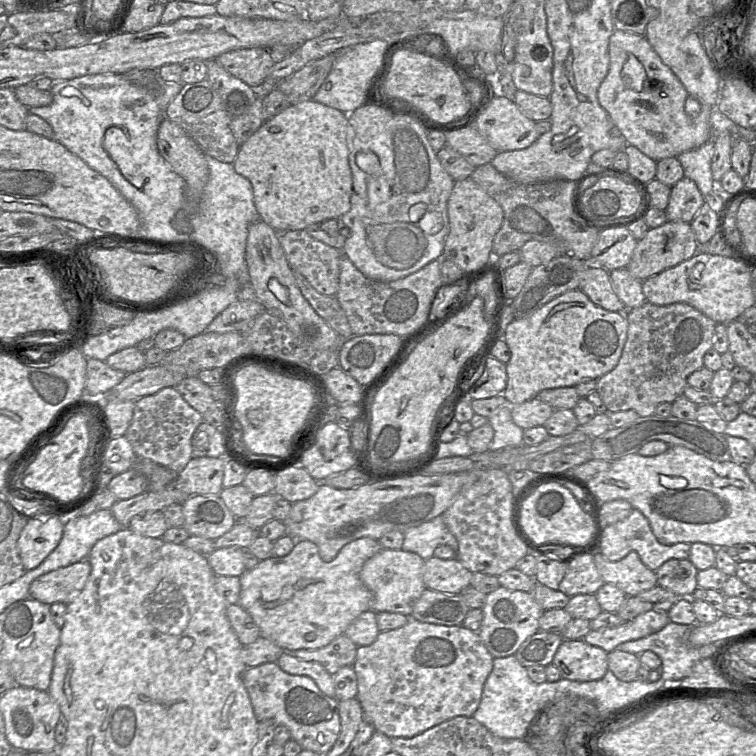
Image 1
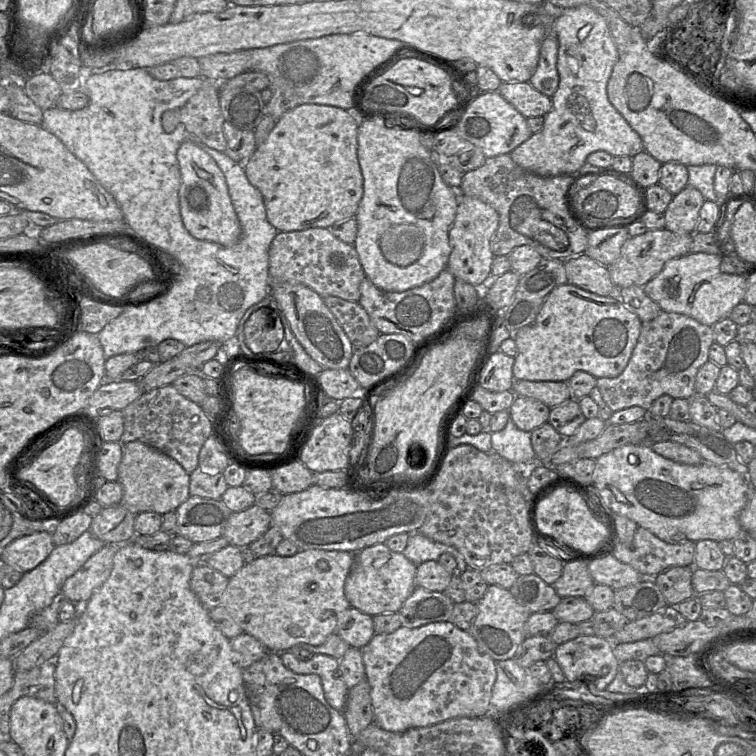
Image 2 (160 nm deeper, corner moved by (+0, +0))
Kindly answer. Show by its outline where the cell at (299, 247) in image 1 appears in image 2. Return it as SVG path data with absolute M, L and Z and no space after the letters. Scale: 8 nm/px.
M327 228L278 232L269 248L268 271L272 281L288 281L291 284L302 284L321 297L335 296L350 302L359 301L360 284L366 278L354 246L335 237Z

